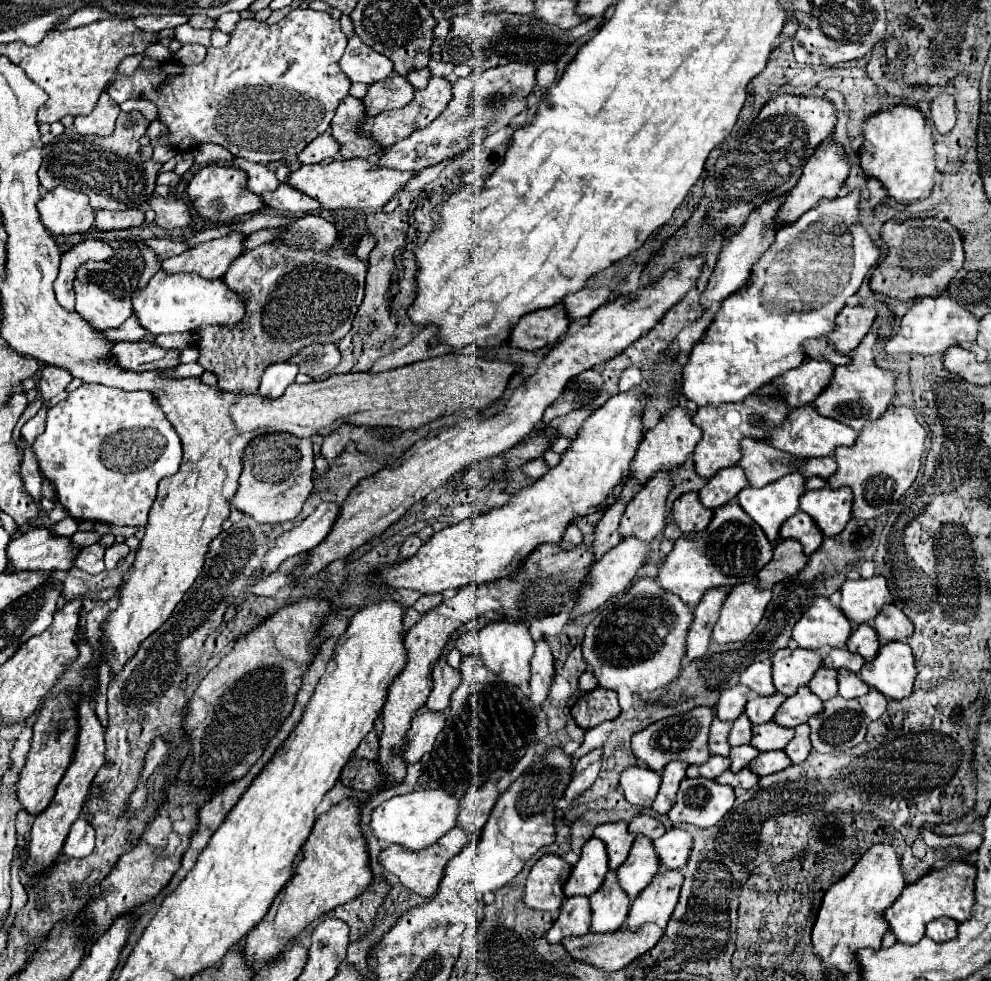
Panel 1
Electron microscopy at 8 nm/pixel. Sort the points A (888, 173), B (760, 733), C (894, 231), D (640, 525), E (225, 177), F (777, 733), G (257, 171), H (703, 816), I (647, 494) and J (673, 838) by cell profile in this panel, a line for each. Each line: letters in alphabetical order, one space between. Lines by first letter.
A
B F
C
D I
E
G
H
J

